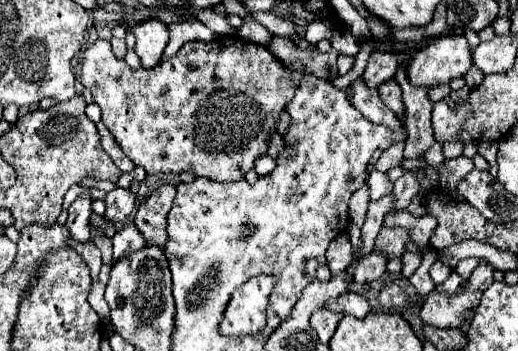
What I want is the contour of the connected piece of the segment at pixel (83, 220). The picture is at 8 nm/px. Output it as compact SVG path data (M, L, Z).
M77 198L69 206L69 218L67 218L67 228L71 228L71 234L79 242L89 242L89 216L91 216L91 200L89 198Z

